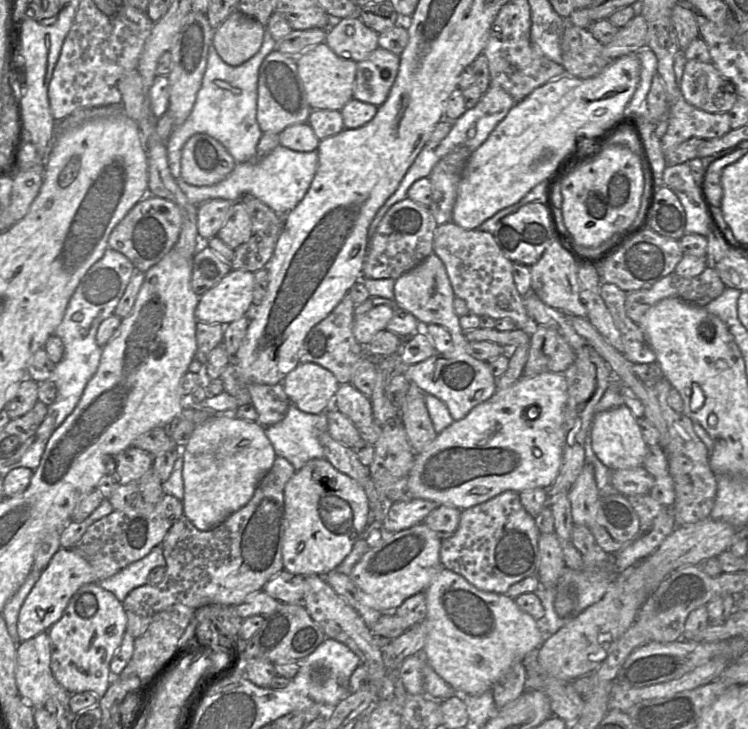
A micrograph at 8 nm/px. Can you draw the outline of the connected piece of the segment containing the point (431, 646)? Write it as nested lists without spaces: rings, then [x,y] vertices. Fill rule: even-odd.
[[[445,567],[439,569],[424,592],[428,635],[422,652],[427,663],[459,695],[480,695],[492,689],[514,663],[523,661],[528,653],[544,642],[537,621],[522,611],[514,599],[505,594],[479,590],[463,576]]]

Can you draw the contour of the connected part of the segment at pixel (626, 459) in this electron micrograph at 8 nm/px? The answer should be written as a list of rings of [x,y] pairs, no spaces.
[[[626,405],[598,412],[590,427],[591,447],[597,458],[611,471],[642,466],[647,453],[641,430],[631,410]]]

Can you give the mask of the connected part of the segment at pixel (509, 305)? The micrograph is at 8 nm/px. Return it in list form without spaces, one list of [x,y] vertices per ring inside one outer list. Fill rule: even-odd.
[[[454,222],[438,225],[434,232],[433,253],[445,265],[455,296],[463,299],[470,311],[494,320],[510,318],[516,329],[530,336],[536,331],[538,324],[528,315],[514,283],[513,263],[504,256],[492,233],[464,229]]]

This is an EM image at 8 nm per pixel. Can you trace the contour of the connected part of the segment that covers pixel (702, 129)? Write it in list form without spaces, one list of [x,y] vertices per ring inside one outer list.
[[[679,99],[667,112],[668,127],[660,138],[664,156],[671,154],[682,142],[697,137],[719,138],[731,130],[728,112],[708,113]]]

